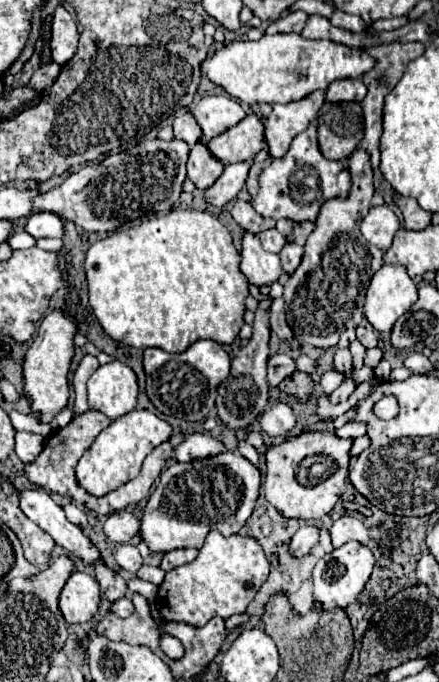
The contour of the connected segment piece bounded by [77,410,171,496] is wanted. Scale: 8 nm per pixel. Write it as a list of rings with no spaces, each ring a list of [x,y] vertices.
[[[131,410],[119,416],[95,438],[95,442],[81,456],[77,464],[79,484],[95,496],[103,496],[111,492],[113,488],[117,488],[117,484],[125,484],[125,480],[131,480],[133,476],[137,476],[143,458],[155,446],[167,442],[169,436],[171,436],[171,426],[149,410]]]

